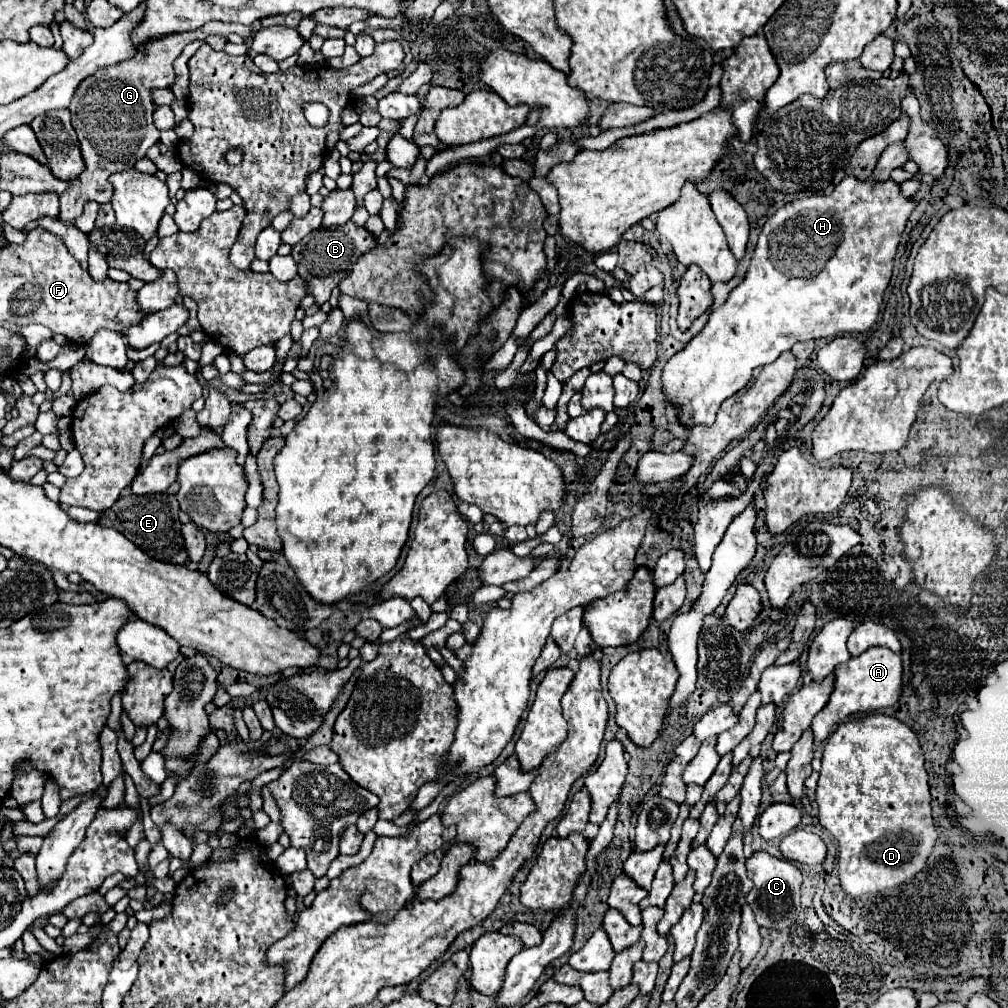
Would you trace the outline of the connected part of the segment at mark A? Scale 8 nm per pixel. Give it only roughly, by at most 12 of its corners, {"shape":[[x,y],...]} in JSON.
{"shape":[[871,647],[835,667],[831,699],[813,717],[815,743],[847,715],[891,707],[899,653]]}

